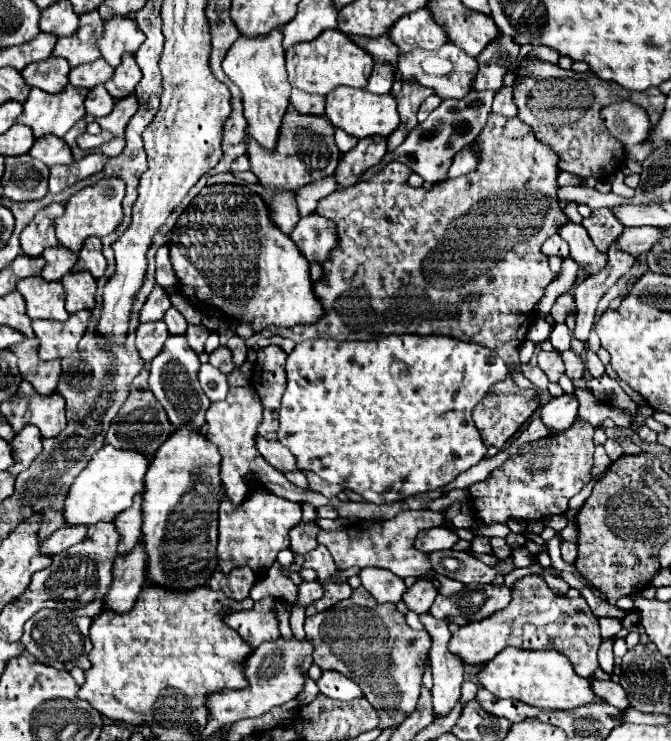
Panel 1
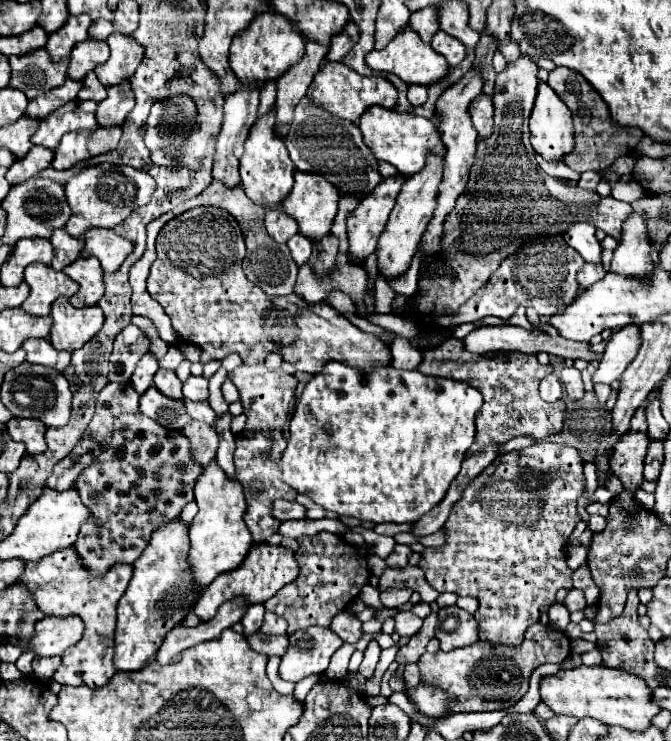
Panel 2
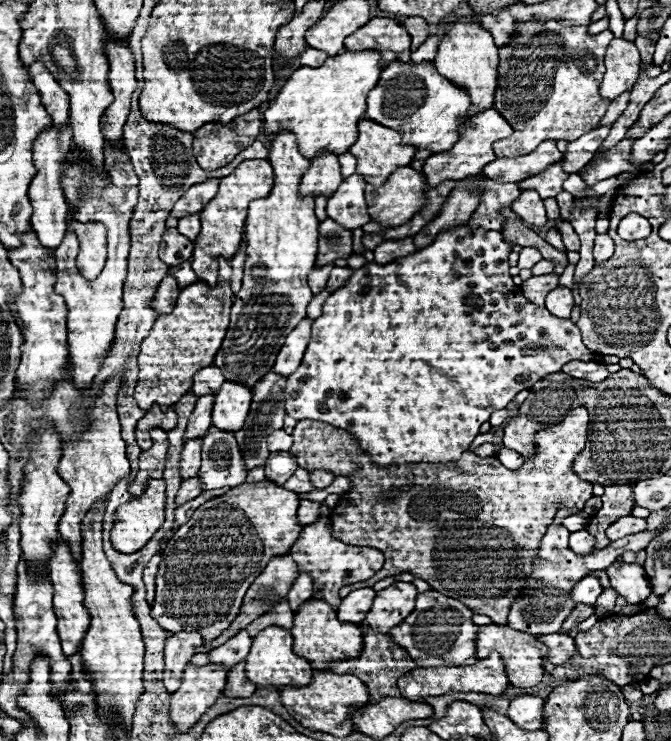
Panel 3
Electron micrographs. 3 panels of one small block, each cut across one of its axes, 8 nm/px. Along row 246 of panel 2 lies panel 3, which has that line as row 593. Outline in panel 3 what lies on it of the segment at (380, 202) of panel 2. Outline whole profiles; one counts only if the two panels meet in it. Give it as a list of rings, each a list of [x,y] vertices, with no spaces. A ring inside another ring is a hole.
[[[360,588],[350,592],[338,606],[338,618],[340,622],[352,622],[352,624],[360,624],[366,618],[366,612],[372,606],[376,592],[372,588]]]

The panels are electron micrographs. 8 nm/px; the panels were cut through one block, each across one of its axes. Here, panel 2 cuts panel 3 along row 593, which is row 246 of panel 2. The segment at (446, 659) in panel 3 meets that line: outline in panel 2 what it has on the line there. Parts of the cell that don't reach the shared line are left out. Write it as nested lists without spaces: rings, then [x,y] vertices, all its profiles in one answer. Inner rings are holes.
[[[472,66],[466,72],[466,76],[462,80],[458,80],[456,84],[452,84],[448,90],[444,90],[444,94],[436,102],[436,112],[442,116],[442,120],[440,120],[440,136],[442,136],[442,142],[446,146],[446,154],[444,154],[446,166],[444,166],[444,180],[440,182],[440,204],[438,204],[436,216],[428,224],[428,228],[424,232],[424,240],[422,240],[424,260],[438,254],[444,216],[454,208],[456,198],[464,192],[464,186],[468,182],[468,174],[470,174],[470,168],[474,164],[474,154],[476,154],[476,144],[478,144],[478,132],[474,130],[472,118],[468,116],[468,106],[478,94],[482,94],[482,88],[484,88],[482,72],[476,66]]]

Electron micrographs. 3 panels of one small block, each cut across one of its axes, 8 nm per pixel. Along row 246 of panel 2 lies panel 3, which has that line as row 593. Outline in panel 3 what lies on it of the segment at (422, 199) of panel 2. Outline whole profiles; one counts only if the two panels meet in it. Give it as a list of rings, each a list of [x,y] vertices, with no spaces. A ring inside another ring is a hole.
[[[394,582],[392,586],[380,590],[360,626],[362,628],[370,626],[372,630],[388,632],[392,626],[398,626],[414,610],[416,594],[418,594],[416,586],[410,582]]]

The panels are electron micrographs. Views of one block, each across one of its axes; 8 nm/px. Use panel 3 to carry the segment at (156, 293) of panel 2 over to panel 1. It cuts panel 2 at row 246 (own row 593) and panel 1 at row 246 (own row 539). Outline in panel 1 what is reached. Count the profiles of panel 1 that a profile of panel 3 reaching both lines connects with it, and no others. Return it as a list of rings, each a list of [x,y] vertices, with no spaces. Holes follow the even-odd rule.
[[[244,184],[204,186],[178,218],[170,234],[170,258],[180,278],[180,292],[184,298],[188,298],[196,308],[214,306],[226,318],[252,322],[254,332],[268,326],[290,328],[294,324],[312,324],[324,314],[312,292],[308,260],[300,256],[300,250],[292,244],[290,236],[284,236],[284,232],[268,220],[268,206],[264,200],[260,200],[260,196],[250,192]]]

